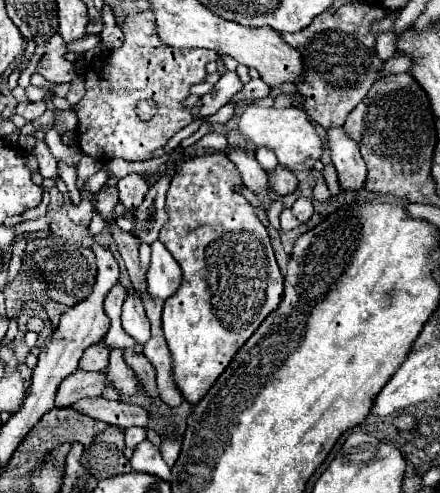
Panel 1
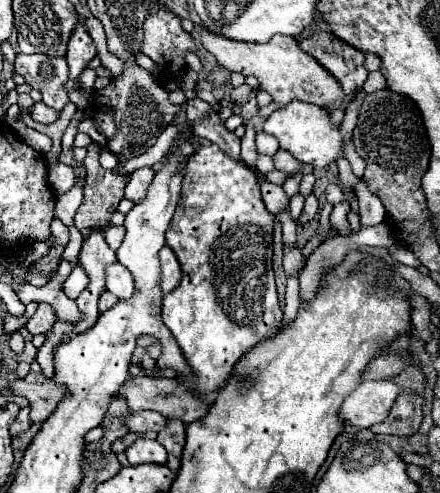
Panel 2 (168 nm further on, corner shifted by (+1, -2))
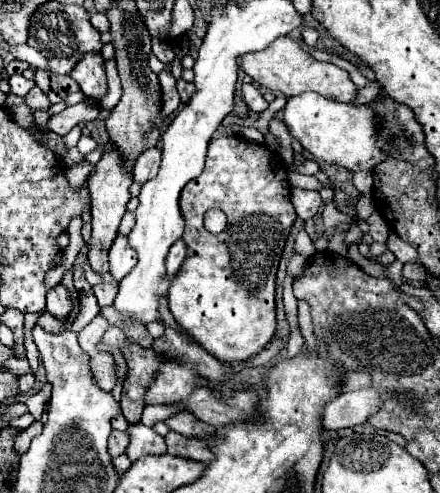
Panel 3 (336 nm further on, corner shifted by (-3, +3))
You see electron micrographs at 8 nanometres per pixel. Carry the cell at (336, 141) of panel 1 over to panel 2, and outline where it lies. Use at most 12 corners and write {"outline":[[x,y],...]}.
{"outline":[[363,178],[353,192],[359,202],[361,226],[385,220],[385,208]]}

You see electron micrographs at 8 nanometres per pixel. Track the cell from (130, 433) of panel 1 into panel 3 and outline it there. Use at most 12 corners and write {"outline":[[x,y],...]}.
{"outline":[[127,433],[109,435],[109,453],[113,457],[125,453],[129,445]]}

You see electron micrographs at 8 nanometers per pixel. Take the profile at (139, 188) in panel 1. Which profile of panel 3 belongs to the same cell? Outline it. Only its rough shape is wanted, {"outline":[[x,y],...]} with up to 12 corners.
{"outline":[[161,149],[143,151],[135,161],[137,183],[153,179],[159,171]]}

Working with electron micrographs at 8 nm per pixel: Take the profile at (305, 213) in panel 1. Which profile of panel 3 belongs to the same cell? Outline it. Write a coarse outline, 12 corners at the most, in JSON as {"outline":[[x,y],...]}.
{"outline":[[293,187],[291,203],[301,219],[321,207],[319,191]]}

